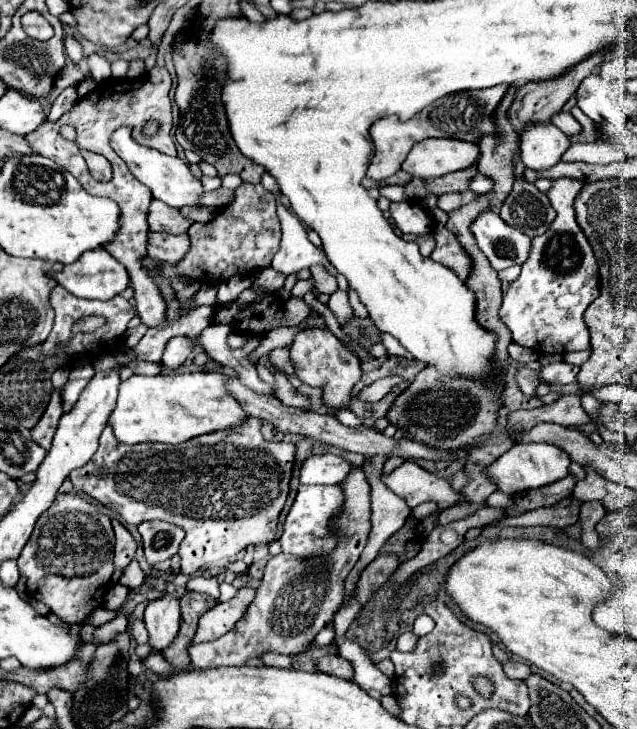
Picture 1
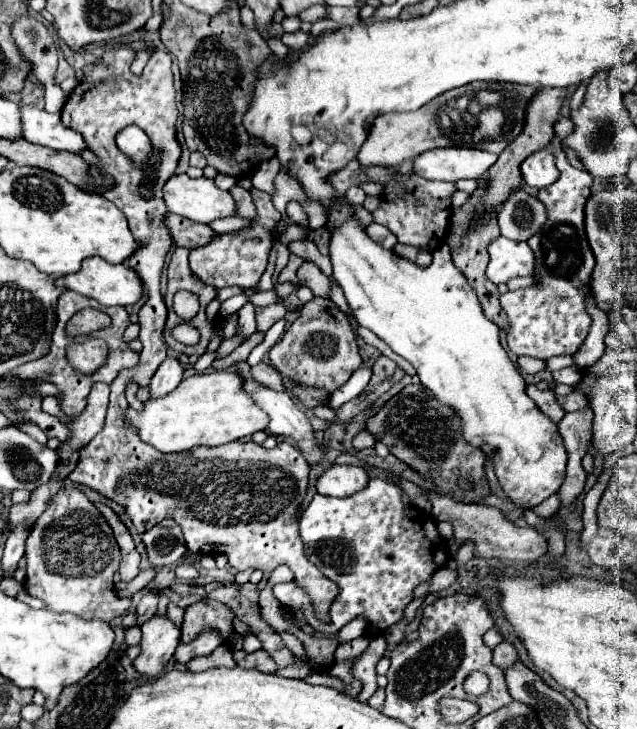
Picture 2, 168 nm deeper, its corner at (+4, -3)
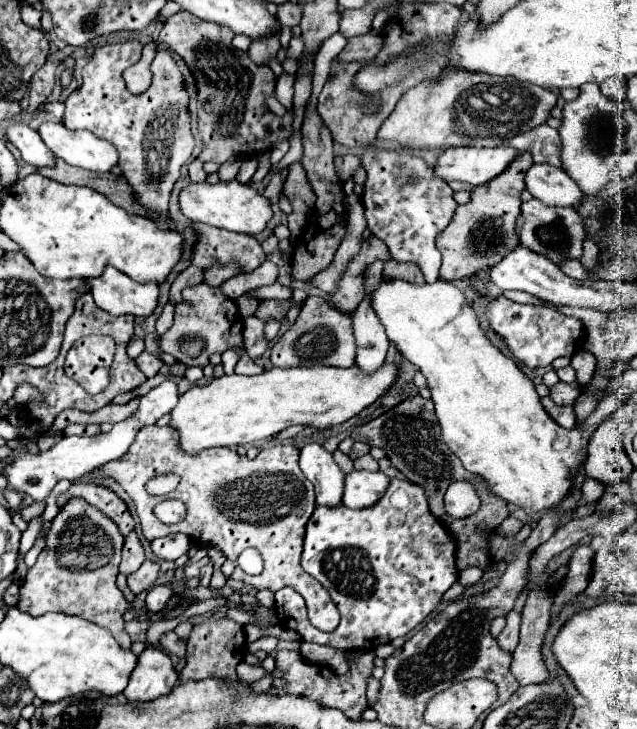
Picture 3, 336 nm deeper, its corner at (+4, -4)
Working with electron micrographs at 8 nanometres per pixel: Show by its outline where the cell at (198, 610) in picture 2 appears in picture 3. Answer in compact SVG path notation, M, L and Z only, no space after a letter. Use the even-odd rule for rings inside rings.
M209 619L201 625L193 627L193 633L187 641L186 663L183 671L179 673L179 683L185 681L201 681L201 679L227 679L227 681L235 681L235 667L243 661L247 653L247 639L245 639L245 631L239 623L231 621L231 619Z

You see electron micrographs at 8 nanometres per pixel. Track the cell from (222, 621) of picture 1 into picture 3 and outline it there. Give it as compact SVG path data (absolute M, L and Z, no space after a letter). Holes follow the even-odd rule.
M173 631L161 635L159 645L161 645L167 653L173 653L173 655L177 655L177 657L185 657L185 641L181 641Z

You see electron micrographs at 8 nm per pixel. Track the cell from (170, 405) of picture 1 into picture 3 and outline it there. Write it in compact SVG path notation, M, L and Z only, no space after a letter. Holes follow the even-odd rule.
M383 363L373 375L363 373L357 365L351 369L341 367L325 367L325 365L311 365L311 367L291 367L279 369L273 367L261 375L243 377L243 375L223 375L221 379L213 379L205 387L191 387L181 399L179 405L171 411L171 427L179 431L179 445L187 453L197 453L207 447L237 447L249 445L263 439L277 435L279 431L291 425L305 425L311 429L325 429L331 425L339 425L349 421L351 417L359 415L365 407L373 405L377 399L387 395L399 379L399 367L395 363Z

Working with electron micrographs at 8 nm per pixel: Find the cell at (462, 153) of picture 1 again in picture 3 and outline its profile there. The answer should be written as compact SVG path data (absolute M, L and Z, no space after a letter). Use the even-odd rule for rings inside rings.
M455 147L447 149L437 165L435 173L445 181L465 181L469 185L485 185L507 169L521 151L511 147Z

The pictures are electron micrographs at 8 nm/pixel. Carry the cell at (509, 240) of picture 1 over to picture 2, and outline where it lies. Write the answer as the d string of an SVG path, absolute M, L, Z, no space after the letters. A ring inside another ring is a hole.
M495 238L489 246L487 276L493 284L507 282L515 276L533 276L533 252L527 242L515 242L509 238Z

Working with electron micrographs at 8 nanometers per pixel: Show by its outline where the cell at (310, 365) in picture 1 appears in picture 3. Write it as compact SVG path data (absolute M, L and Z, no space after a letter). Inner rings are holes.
M309 297L297 317L297 321L291 325L291 329L275 341L271 347L271 361L275 367L301 367L301 365L331 365L331 367L351 367L355 365L355 339L353 339L353 327L351 317L339 311L333 311L333 307L323 297Z

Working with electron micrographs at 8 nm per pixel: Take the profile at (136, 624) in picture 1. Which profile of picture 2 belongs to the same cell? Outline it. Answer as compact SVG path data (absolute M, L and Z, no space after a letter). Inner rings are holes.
M145 594L141 598L141 602L135 608L135 616L137 616L137 624L141 626L145 620L149 620L153 614L157 612L157 596L153 594Z

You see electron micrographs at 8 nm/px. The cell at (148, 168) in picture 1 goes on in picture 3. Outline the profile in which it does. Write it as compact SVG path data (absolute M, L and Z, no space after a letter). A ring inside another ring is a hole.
M229 181L229 183L191 183L187 185L181 195L179 195L179 205L181 211L197 223L205 223L205 225L213 225L219 229L227 229L227 231L237 231L237 233L247 233L247 235L257 235L261 233L267 223L273 217L273 209L271 203L257 193L253 187L243 185L239 181Z

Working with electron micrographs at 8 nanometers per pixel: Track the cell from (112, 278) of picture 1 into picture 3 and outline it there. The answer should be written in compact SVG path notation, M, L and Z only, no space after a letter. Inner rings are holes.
M107 267L101 277L87 279L95 305L113 315L149 317L159 301L157 285L141 285L131 281L125 273Z

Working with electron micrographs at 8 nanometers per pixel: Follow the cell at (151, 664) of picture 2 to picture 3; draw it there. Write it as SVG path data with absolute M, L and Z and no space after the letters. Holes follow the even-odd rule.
M147 647L139 655L137 669L133 671L123 695L127 697L129 705L141 705L167 695L175 685L177 673L173 669L171 657L161 649Z

